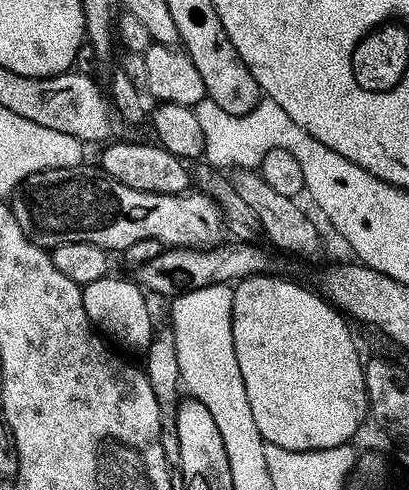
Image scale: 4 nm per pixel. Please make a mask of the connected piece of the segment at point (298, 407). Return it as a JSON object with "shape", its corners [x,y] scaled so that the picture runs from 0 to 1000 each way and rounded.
{"shape":[[[628,561],[599,565],[567,592],[567,682],[572,684],[572,724],[582,724],[582,757],[592,757],[592,782],[601,782],[601,814],[611,814],[611,839],[621,847],[621,863],[631,863],[631,880],[658,908],[677,908],[709,920],[768,920],[804,916],[829,908],[848,908],[861,890],[880,876],[890,851],[902,849],[900,808],[890,780],[885,727],[861,698],[861,680],[851,673],[853,657],[780,596],[760,598],[714,573],[692,573],[685,561]]]}

